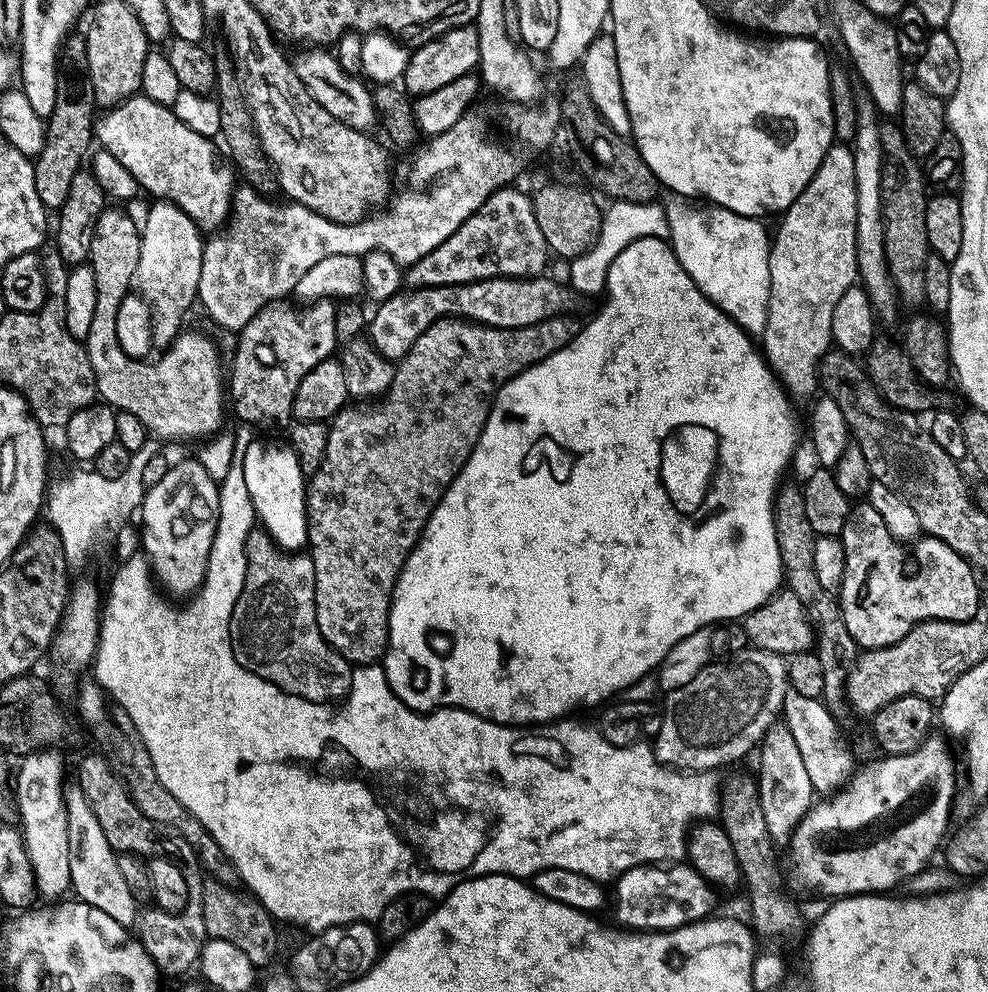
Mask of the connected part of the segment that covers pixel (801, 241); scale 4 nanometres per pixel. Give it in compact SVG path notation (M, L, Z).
M836 142L826 150L822 166L814 170L814 178L798 194L798 198L779 217L780 229L771 237L769 250L770 300L769 316L762 335L762 352L784 386L789 397L797 401L815 397L818 392L820 360L834 344L832 319L838 298L857 283L856 271L856 183L854 182L854 151L847 143Z

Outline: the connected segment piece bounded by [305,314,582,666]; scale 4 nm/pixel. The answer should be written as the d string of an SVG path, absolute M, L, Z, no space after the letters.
M575 315L551 316L542 322L534 322L534 326L522 326L521 328L491 328L485 324L478 324L463 318L445 318L434 322L410 346L403 360L395 365L393 382L388 391L375 402L360 402L353 406L345 406L338 415L333 416L328 424L328 441L326 442L326 454L322 458L322 466L313 476L307 477L307 492L305 494L305 508L308 511L308 540L307 547L314 562L314 582L316 583L316 617L318 618L318 630L322 638L342 658L346 658L349 664L359 666L361 664L374 664L383 657L388 647L388 611L392 605L392 591L396 585L396 579L400 576L402 566L406 558L420 543L420 536L424 533L426 522L430 514L438 506L438 502L444 496L444 492L452 485L452 480L462 470L462 466L470 458L478 438L488 421L488 412L492 409L492 402L496 399L496 393L507 380L525 372L531 364L542 362L550 358L558 350L562 350L576 337L582 327L581 321L575 320Z

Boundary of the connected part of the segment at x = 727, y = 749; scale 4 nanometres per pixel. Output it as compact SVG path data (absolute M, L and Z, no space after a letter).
M748 646L743 650L735 653L737 656L733 658L732 664L716 664L709 663L700 673L696 674L690 682L686 682L684 686L669 691L662 700L664 717L662 718L662 730L658 730L658 734L654 737L654 751L656 753L656 761L660 764L666 764L670 768L691 772L706 772L709 770L720 770L723 764L728 764L731 760L740 760L748 751L755 749L760 741L764 739L766 730L770 725L777 723L778 717L781 715L784 706L784 695L788 692L788 665L785 657L774 653L767 653L766 650L760 650Z

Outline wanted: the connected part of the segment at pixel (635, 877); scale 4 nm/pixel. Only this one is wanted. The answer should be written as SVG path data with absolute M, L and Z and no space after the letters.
M672 862L665 866L663 863L643 864L626 870L621 876L615 877L616 889L610 892L610 908L612 904L612 916L621 929L634 932L669 932L675 928L681 928L687 924L693 924L695 920L702 920L713 915L716 904L717 889L702 878L697 868L693 868L687 862Z

